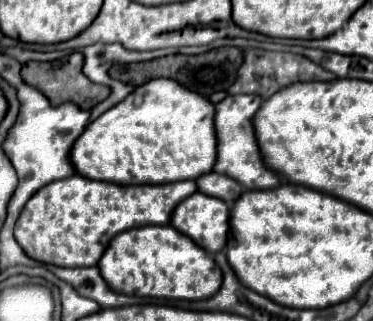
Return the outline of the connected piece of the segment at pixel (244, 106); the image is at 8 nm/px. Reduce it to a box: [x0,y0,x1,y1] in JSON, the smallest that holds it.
[213,94,281,190]

